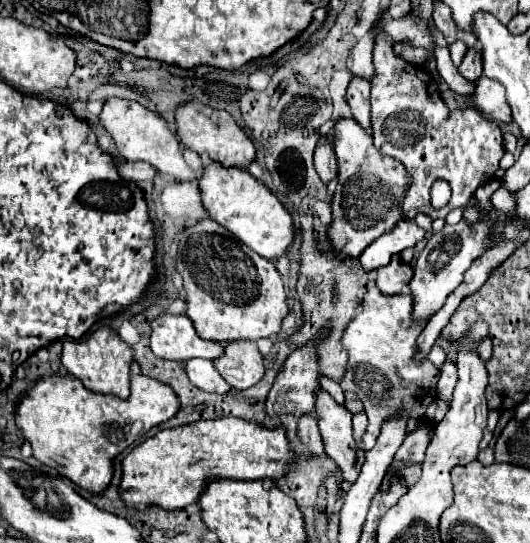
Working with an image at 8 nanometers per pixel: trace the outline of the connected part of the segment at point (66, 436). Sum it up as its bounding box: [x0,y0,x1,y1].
[16,374,178,494]

